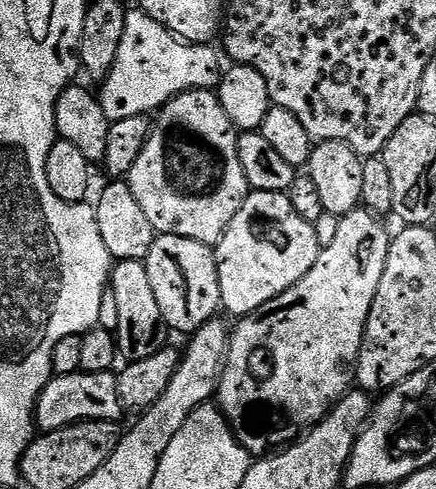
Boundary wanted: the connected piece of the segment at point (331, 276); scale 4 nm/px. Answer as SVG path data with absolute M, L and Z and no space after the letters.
M365 207L356 208L348 216L341 218L336 227L336 239L333 243L321 246L318 261L312 267L312 271L308 271L308 275L304 275L304 279L300 279L300 283L288 287L288 291L284 291L276 299L264 303L264 307L260 307L256 312L241 318L233 326L230 334L230 348L226 350L226 363L222 367L222 378L218 381L216 404L225 414L226 421L231 425L238 441L245 446L251 455L269 455L285 449L287 445L299 440L303 431L317 425L341 401L345 393L351 392L352 386L355 384L354 371L358 368L358 356L362 346L362 336L366 330L366 320L372 311L372 303L376 299L380 279L384 279L384 267L388 263L388 255L390 254L392 233L391 230L388 231L382 226L382 221L381 216L371 213Z

